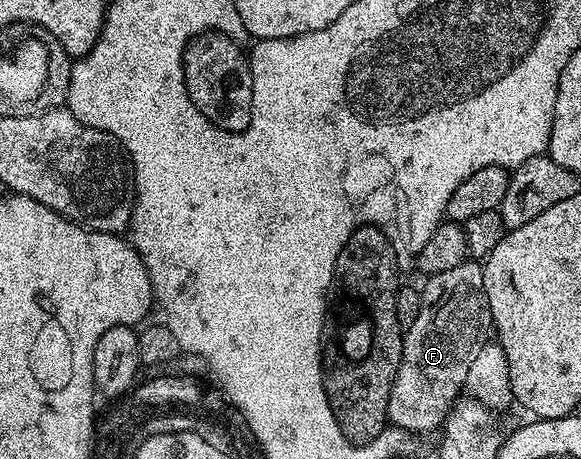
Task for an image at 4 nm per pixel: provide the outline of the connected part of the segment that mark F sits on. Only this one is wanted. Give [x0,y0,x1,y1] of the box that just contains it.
[387,260,494,432]

